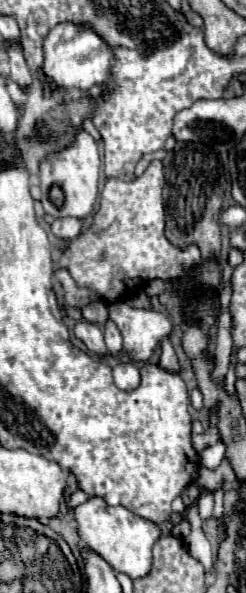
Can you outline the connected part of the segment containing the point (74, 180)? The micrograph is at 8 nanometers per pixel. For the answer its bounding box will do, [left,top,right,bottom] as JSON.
[40,130,100,220]

